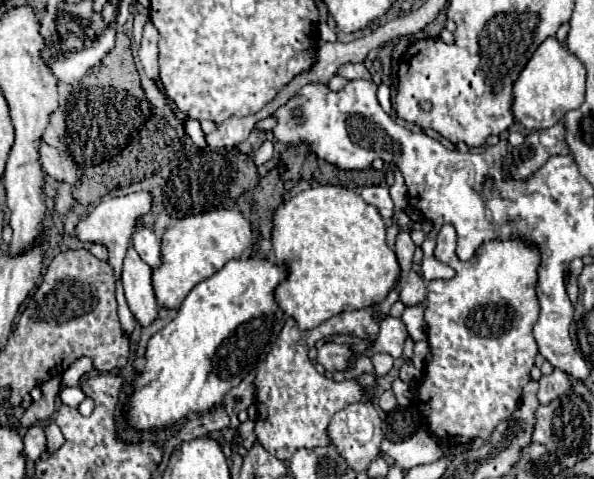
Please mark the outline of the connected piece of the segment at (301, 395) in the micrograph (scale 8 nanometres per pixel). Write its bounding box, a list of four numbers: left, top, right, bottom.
[256,311,378,461]

